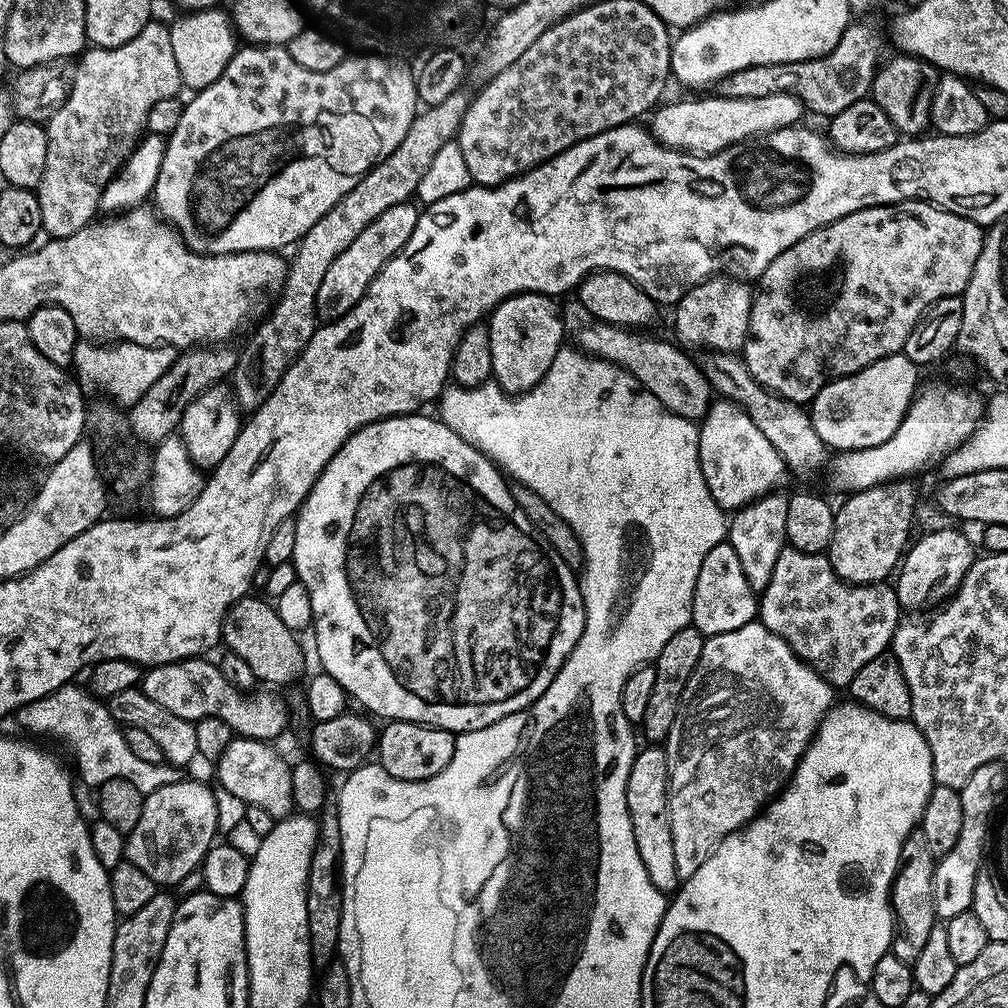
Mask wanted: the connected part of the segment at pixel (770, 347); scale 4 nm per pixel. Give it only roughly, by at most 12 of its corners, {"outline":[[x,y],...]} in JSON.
{"outline":[[863,208],[758,277],[744,365],[807,405],[963,297],[985,229]]}

